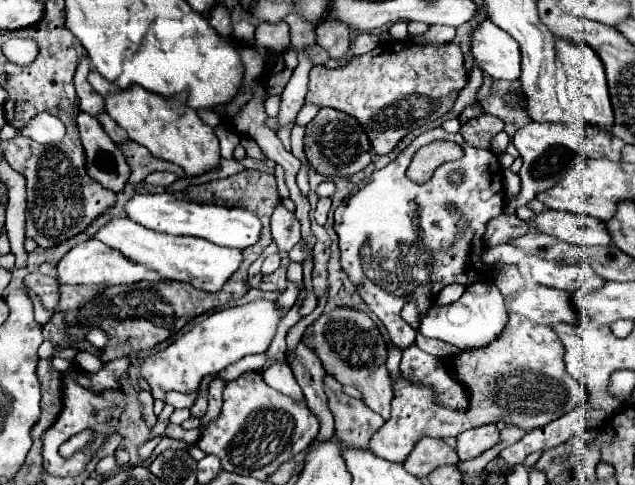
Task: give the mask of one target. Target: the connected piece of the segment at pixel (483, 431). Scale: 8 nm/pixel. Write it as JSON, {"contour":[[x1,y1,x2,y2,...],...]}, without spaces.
{"contour":[[495,424,471,428,457,436,455,452,457,452,459,460,471,460,471,458,477,458,479,454,483,454,485,450,497,446,499,440,501,438,499,438,499,430]]}

